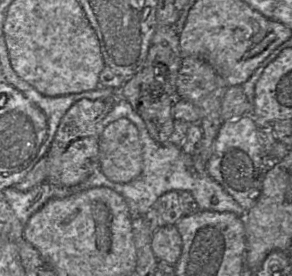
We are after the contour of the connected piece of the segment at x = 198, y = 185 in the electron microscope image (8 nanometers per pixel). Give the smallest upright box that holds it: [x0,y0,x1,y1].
[97,97,246,224]

